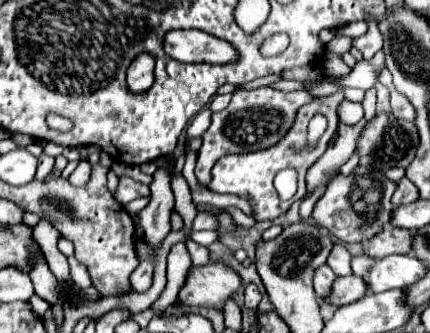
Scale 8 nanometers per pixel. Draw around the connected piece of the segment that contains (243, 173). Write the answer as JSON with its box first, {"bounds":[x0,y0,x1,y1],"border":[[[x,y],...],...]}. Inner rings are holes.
{"bounds":[209,91,343,221],"border":[[[343,91],[333,93],[329,97],[317,97],[317,99],[313,99],[313,103],[301,107],[295,117],[295,125],[291,125],[291,129],[287,131],[287,137],[283,137],[283,141],[279,141],[279,145],[271,145],[271,149],[221,157],[213,167],[213,179],[209,183],[209,189],[215,193],[235,193],[235,195],[251,201],[251,205],[255,205],[255,219],[257,221],[267,221],[267,219],[275,219],[275,217],[283,215],[293,205],[293,201],[297,201],[305,195],[305,173],[323,155],[329,139],[337,131],[337,125],[339,125],[337,105],[341,101],[343,101]],[[315,113],[323,113],[327,117],[329,125],[327,125],[327,131],[323,133],[323,137],[317,141],[317,145],[311,147],[307,143],[307,123]],[[287,167],[293,167],[299,171],[299,189],[289,201],[281,201],[275,187],[273,187],[273,179],[281,169],[287,169]]]}

